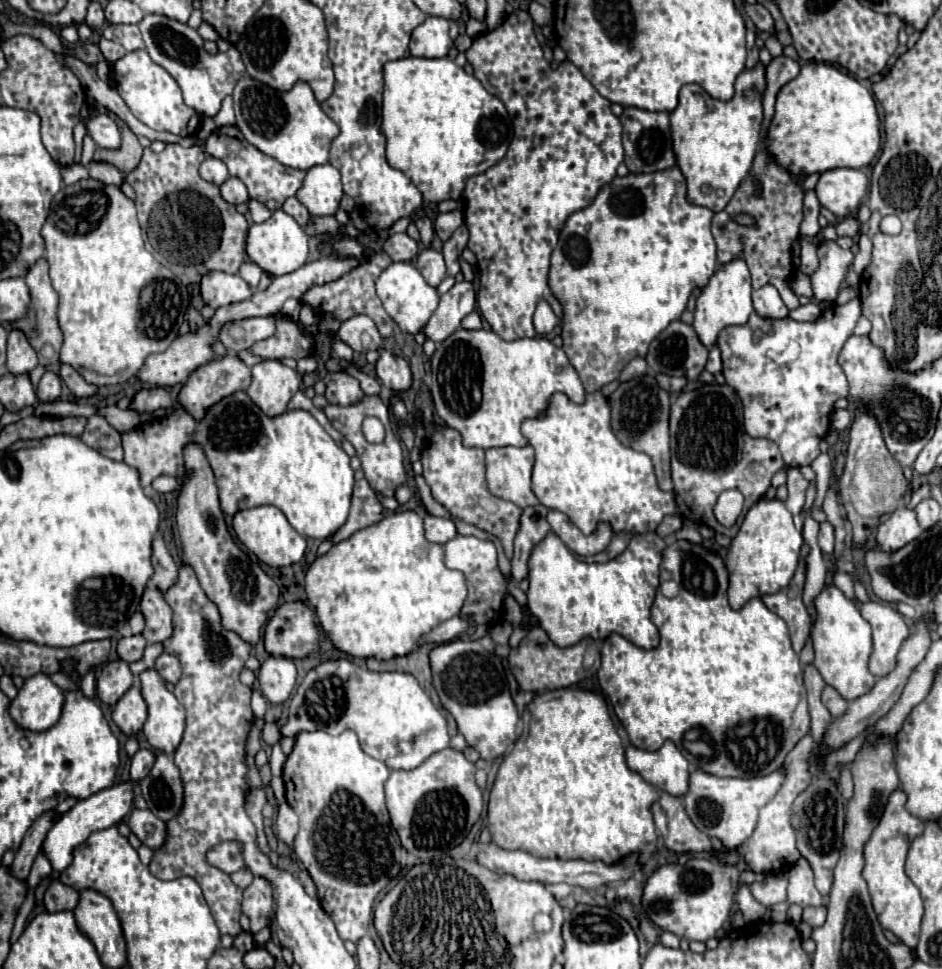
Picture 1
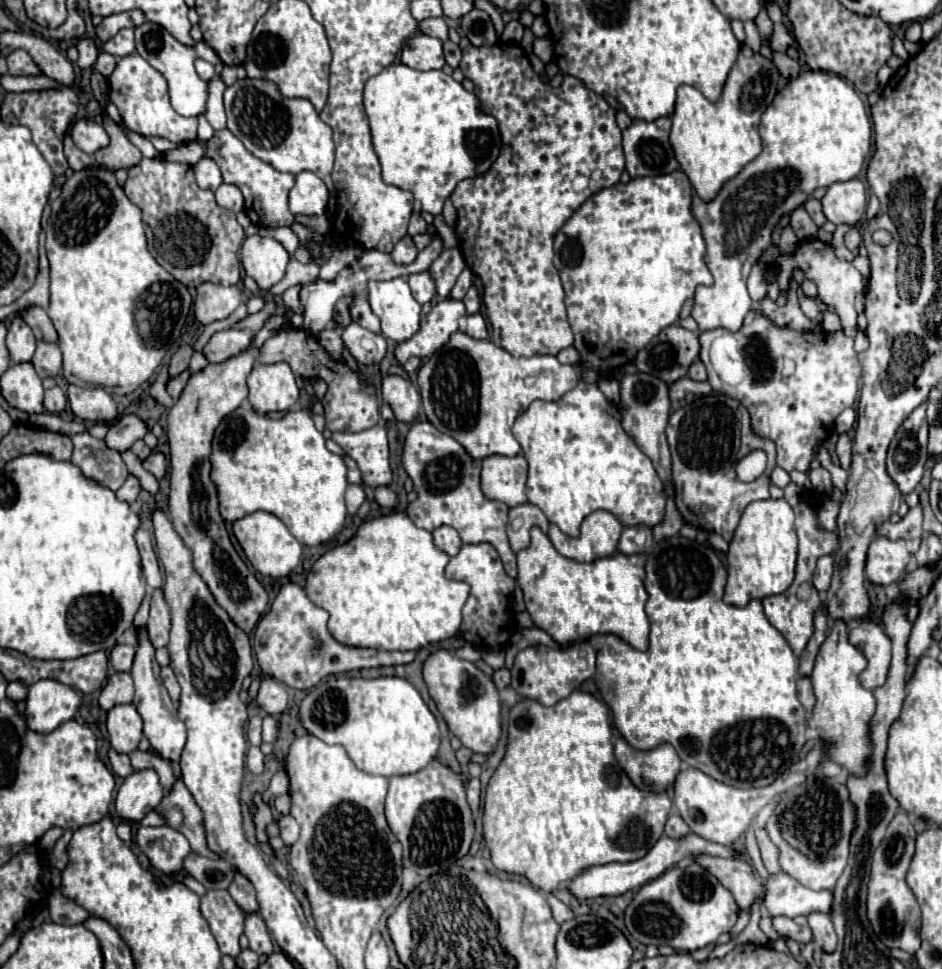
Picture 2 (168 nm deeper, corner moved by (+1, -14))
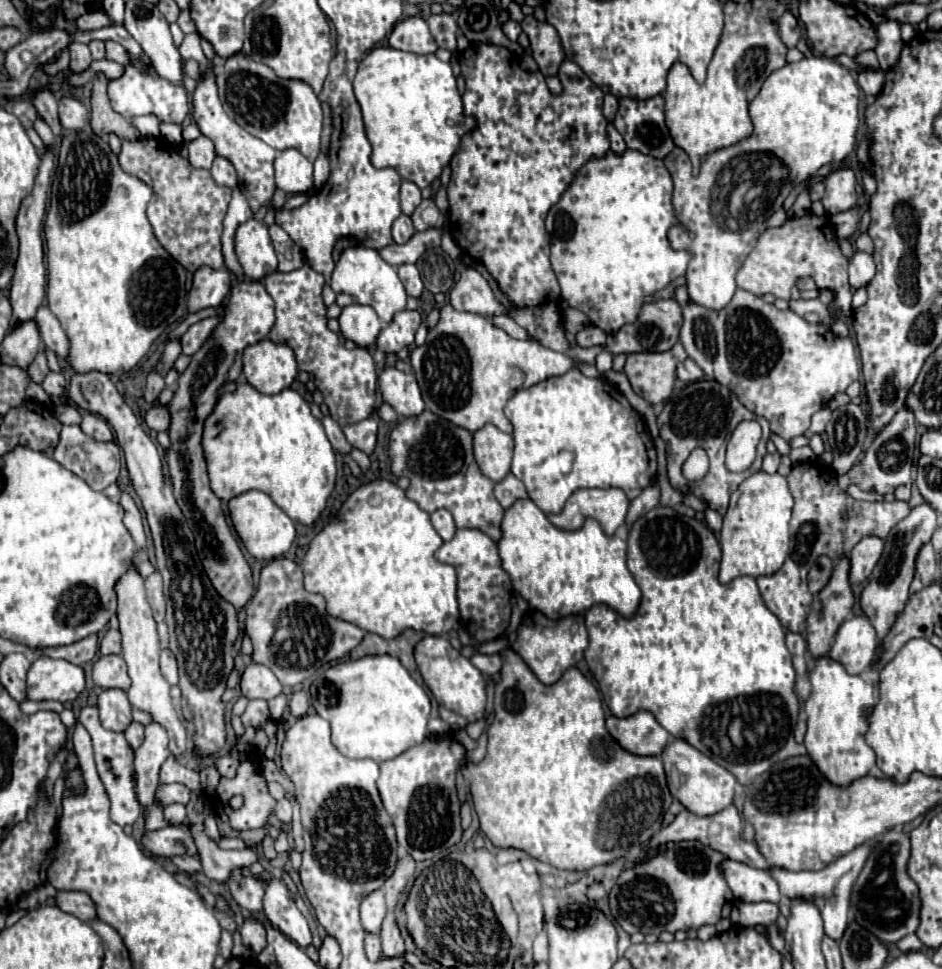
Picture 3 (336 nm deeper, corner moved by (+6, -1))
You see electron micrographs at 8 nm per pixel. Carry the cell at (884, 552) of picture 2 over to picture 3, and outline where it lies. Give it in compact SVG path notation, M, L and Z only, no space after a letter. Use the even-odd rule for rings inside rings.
M863 537L849 553L851 571L849 579L851 583L861 583L869 579L869 573L881 559L881 549L885 547L885 541L881 537Z

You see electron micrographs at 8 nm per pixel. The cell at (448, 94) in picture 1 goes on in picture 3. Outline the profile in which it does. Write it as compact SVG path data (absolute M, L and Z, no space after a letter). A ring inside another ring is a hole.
M377 47L359 63L353 87L367 127L367 139L373 147L371 163L375 167L393 167L405 181L413 181L419 189L429 187L441 177L457 149L461 149L461 139L477 129L477 119L463 113L451 65L439 61L435 55L415 55L393 47Z

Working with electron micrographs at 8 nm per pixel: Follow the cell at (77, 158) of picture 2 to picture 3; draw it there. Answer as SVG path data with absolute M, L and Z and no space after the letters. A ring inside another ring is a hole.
M39 91L35 95L35 109L39 111L39 115L45 119L45 123L51 127L53 135L55 137L61 137L63 135L63 129L61 129L61 123L59 123L59 113L57 113L57 101L53 97L51 91Z

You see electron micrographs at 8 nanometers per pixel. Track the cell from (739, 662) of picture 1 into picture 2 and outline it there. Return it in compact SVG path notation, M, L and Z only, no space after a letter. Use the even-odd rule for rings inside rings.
M680 534L664 538L654 544L654 548L646 554L646 580L644 588L648 592L646 600L646 614L650 618L650 644L646 652L640 652L632 648L628 642L622 642L622 638L614 634L596 634L590 636L588 642L594 646L598 660L596 660L596 674L594 682L604 698L604 702L612 710L612 718L620 734L628 740L630 746L638 750L652 750L654 746L668 742L676 748L682 762L686 762L692 768L702 770L704 774L736 788L758 788L772 784L780 774L784 774L790 766L794 766L800 758L798 752L806 744L806 710L800 704L796 696L796 678L798 678L798 658L794 656L792 648L784 640L784 636L768 622L764 616L760 600L750 600L746 606L730 606L722 600L722 580L726 576L726 568L716 554L716 550L708 544L700 544L696 540L688 540Z

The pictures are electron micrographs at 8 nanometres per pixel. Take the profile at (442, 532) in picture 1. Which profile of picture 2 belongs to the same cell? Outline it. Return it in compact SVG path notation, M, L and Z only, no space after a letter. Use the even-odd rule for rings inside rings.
M440 526L440 528L436 528L432 534L434 534L434 542L436 542L436 546L438 546L440 550L444 550L444 552L450 554L450 556L458 554L458 550L460 550L460 546L462 546L462 540L460 540L458 532L456 532L452 526Z

